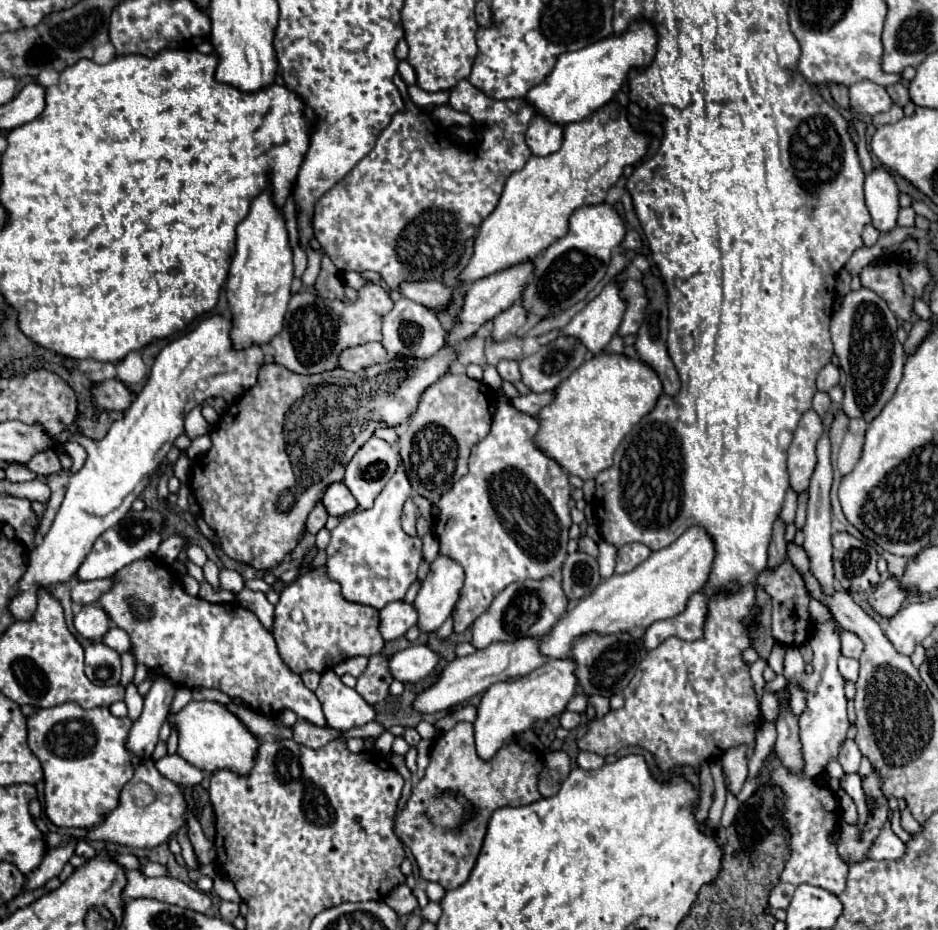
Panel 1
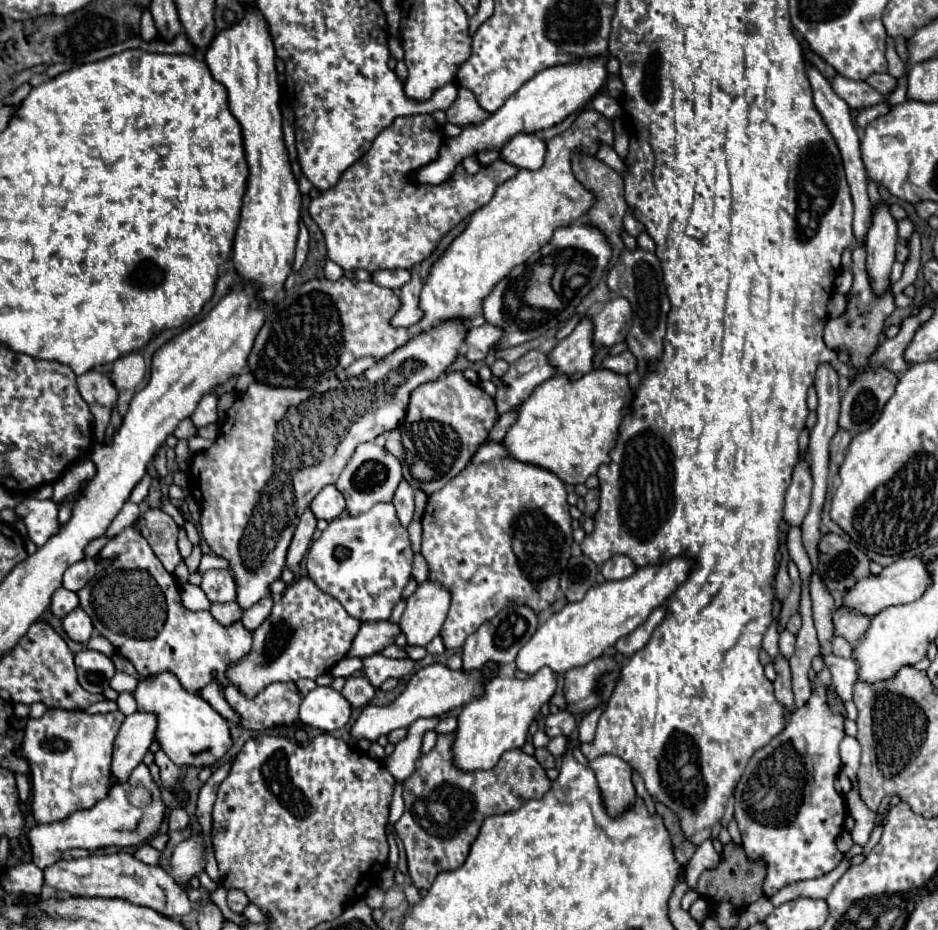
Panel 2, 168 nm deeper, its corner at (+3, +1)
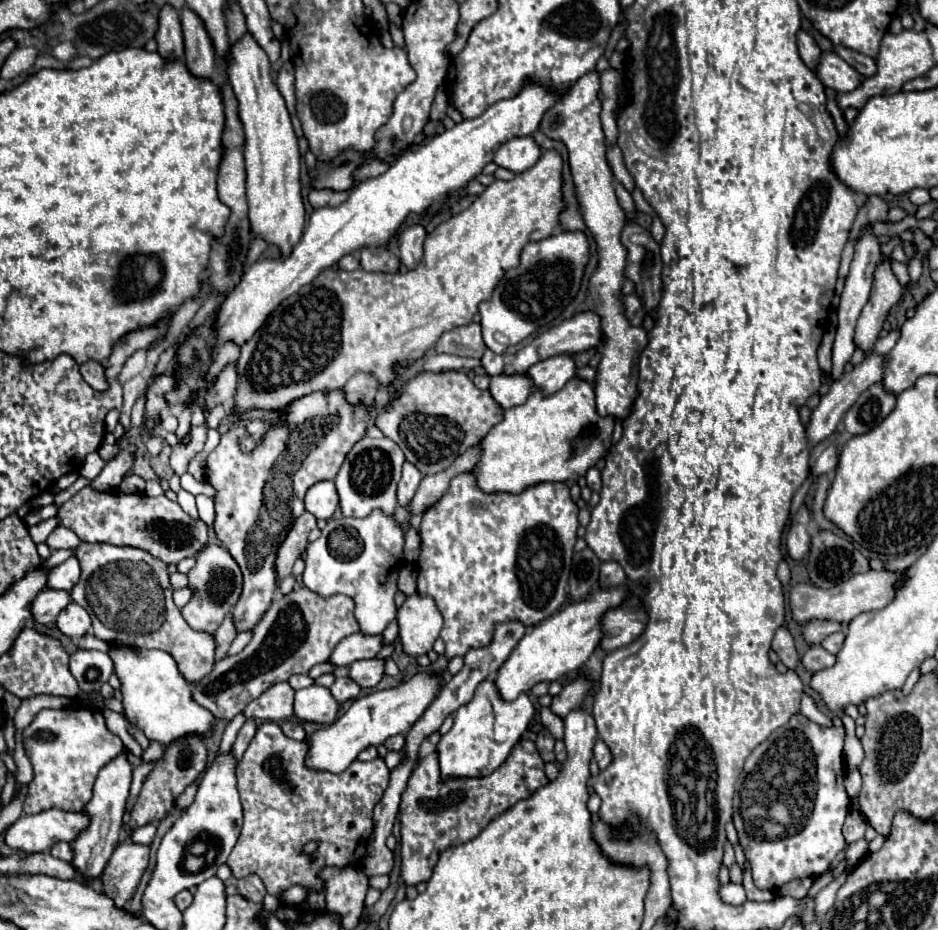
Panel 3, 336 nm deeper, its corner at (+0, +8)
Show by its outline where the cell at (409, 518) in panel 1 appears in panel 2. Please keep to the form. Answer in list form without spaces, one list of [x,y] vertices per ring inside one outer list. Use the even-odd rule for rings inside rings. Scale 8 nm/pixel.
[[[403,479],[401,485],[397,487],[395,491],[395,497],[393,497],[393,503],[395,503],[395,509],[397,509],[397,517],[401,521],[403,527],[409,527],[411,519],[413,519],[413,489],[409,487],[409,483]]]

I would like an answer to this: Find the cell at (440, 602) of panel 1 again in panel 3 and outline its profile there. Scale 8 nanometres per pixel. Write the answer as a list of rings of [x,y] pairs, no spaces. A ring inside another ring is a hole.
[[[412,594],[398,610],[398,626],[402,650],[412,658],[418,658],[432,650],[434,640],[442,630],[442,616],[430,596]]]

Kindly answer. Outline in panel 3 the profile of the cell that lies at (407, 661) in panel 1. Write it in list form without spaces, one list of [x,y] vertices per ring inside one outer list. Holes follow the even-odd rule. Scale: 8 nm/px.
[[[358,660],[350,664],[350,678],[360,688],[374,688],[384,676],[384,660]]]

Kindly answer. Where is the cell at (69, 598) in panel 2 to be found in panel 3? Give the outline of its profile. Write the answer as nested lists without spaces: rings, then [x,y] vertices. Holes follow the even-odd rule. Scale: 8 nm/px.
[[[42,590],[30,606],[32,618],[38,624],[52,624],[56,622],[58,614],[68,606],[68,602],[70,594],[64,590]]]

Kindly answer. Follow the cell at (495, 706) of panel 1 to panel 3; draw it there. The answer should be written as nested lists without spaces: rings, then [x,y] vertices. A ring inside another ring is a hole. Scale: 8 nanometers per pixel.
[[[484,680],[470,702],[460,706],[454,714],[452,728],[440,736],[436,746],[440,774],[450,778],[482,778],[492,774],[510,754],[534,716],[534,704],[528,694],[520,694],[514,702],[504,702],[492,680]]]

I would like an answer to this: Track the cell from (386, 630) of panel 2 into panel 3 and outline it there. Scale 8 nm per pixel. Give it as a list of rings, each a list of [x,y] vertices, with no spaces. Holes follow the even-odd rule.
[[[360,632],[344,638],[330,654],[328,662],[334,666],[348,666],[356,660],[366,660],[374,658],[382,648],[382,638],[380,636],[364,636]]]

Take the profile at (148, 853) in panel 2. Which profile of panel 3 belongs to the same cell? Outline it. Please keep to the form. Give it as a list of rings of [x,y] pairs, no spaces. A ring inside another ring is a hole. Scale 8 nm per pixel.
[[[130,840],[120,842],[104,868],[100,878],[102,892],[114,900],[116,908],[124,908],[124,904],[134,894],[146,866],[148,866],[150,848],[144,844],[134,844]]]

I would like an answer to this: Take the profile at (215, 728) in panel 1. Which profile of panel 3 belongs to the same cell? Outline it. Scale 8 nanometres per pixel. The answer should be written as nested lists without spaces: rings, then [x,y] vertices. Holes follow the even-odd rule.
[[[112,646],[108,656],[112,658],[114,674],[120,680],[124,718],[138,726],[148,740],[156,740],[166,746],[184,734],[208,734],[214,716],[192,700],[190,686],[178,672],[178,666],[168,652]]]

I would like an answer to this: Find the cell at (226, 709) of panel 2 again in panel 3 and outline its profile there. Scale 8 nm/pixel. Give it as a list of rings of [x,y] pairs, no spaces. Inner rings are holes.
[[[226,616],[224,624],[218,628],[214,640],[216,640],[216,660],[224,658],[232,640],[236,638],[236,630],[234,630],[234,622],[232,622],[232,616]]]

